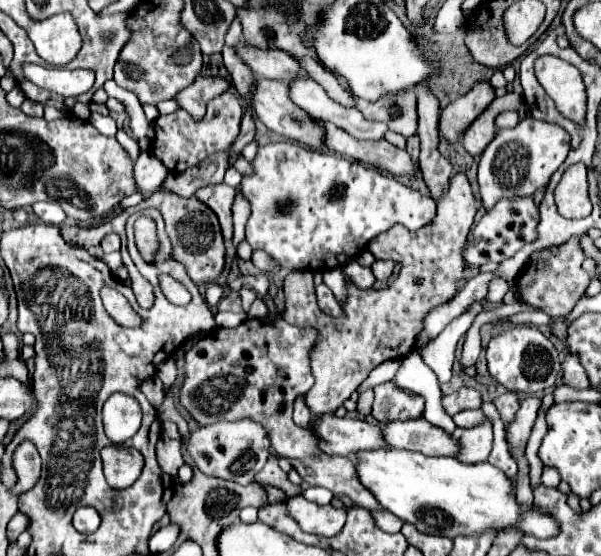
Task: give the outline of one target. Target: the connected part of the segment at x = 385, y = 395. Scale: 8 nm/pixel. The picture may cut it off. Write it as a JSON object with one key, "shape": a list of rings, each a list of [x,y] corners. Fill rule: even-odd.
{"shape":[[[393,381],[375,385],[373,391],[375,403],[371,415],[377,415],[379,425],[387,425],[391,421],[409,421],[423,415],[423,397],[397,387]]]}

